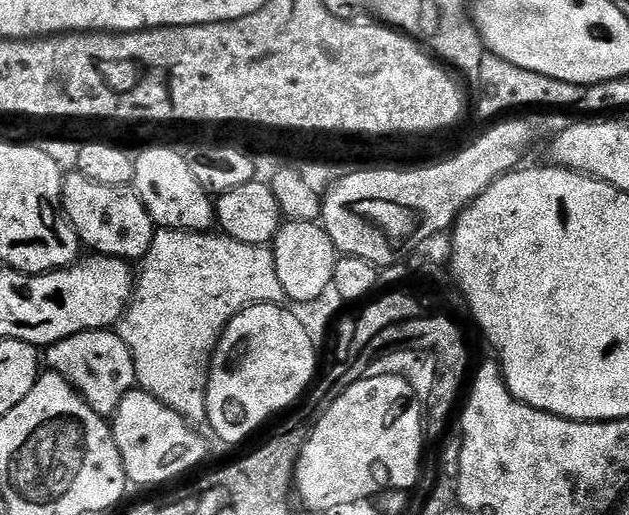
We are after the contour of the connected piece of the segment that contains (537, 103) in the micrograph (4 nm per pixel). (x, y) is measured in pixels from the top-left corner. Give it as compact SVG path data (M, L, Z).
M490 53L484 54L483 60L481 61L480 65L480 73L477 78L477 83L481 86L483 86L483 96L480 97L479 99L479 115L483 119L491 119L494 120L496 117L494 115L499 115L502 113L502 111L511 111L514 109L514 107L535 107L531 109L563 109L559 107L571 107L574 108L580 101L582 101L583 93L584 93L584 88L580 86L578 83L566 83L565 81L557 81L553 77L545 77L541 73L533 73L529 69L521 69L517 65L513 65L509 61L505 61L501 57L497 57L496 55L492 55Z

